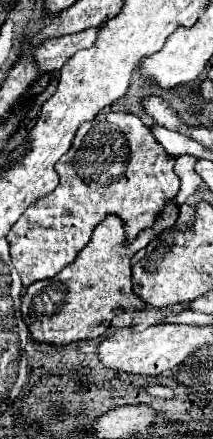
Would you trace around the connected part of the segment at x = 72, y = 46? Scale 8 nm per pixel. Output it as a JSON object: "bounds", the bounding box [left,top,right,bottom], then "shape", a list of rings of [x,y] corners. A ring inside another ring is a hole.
{"bounds":[32,29,98,71],"shape":[[[86,29],[76,35],[46,39],[36,47],[32,59],[36,61],[36,67],[42,71],[58,71],[76,51],[88,49],[88,45],[94,45],[96,33],[98,29]]]}

